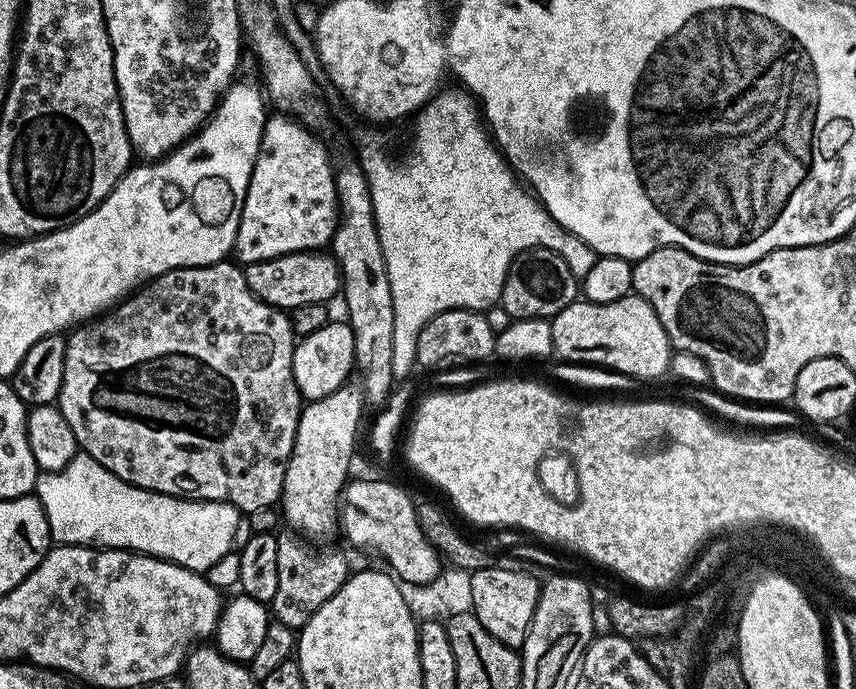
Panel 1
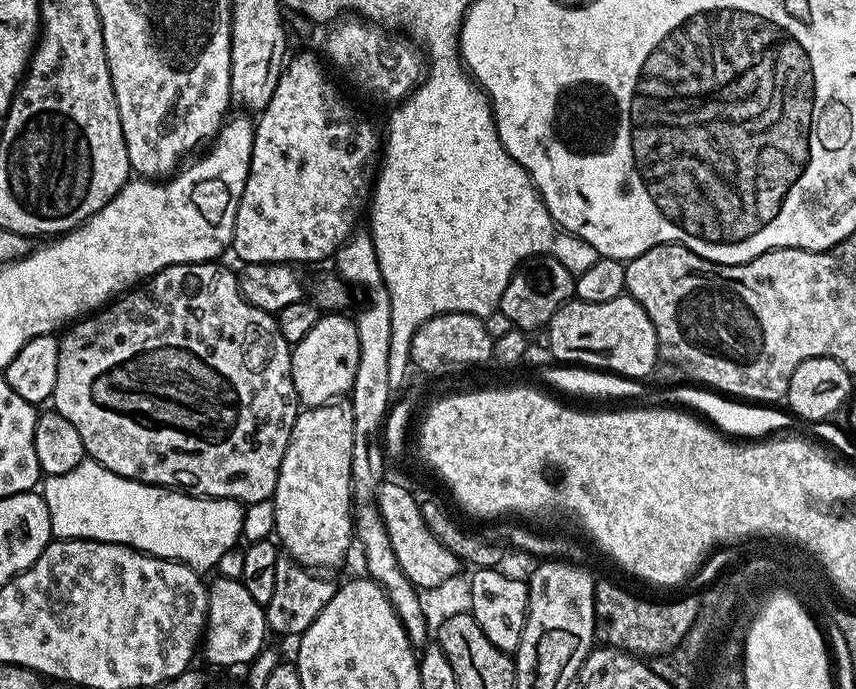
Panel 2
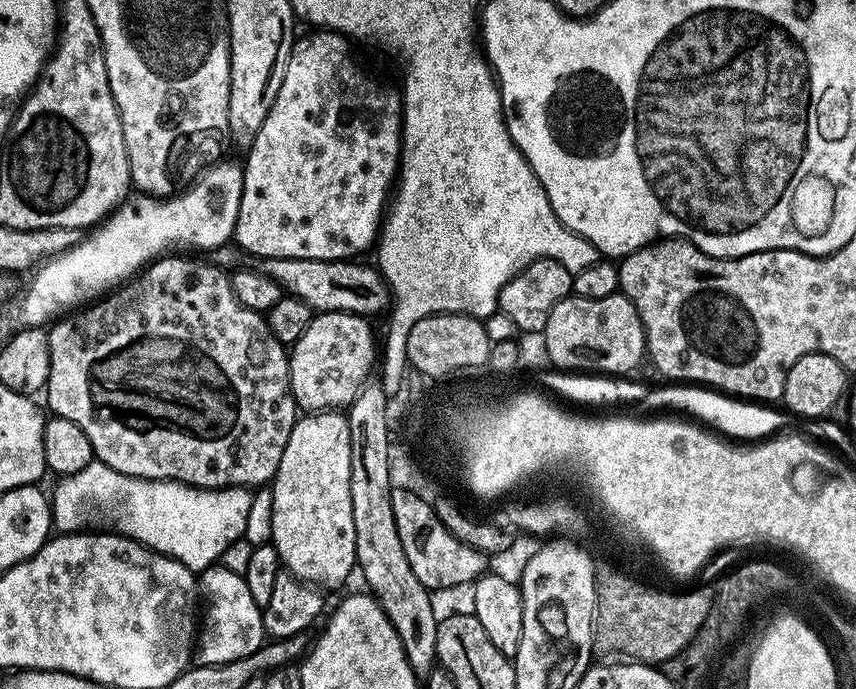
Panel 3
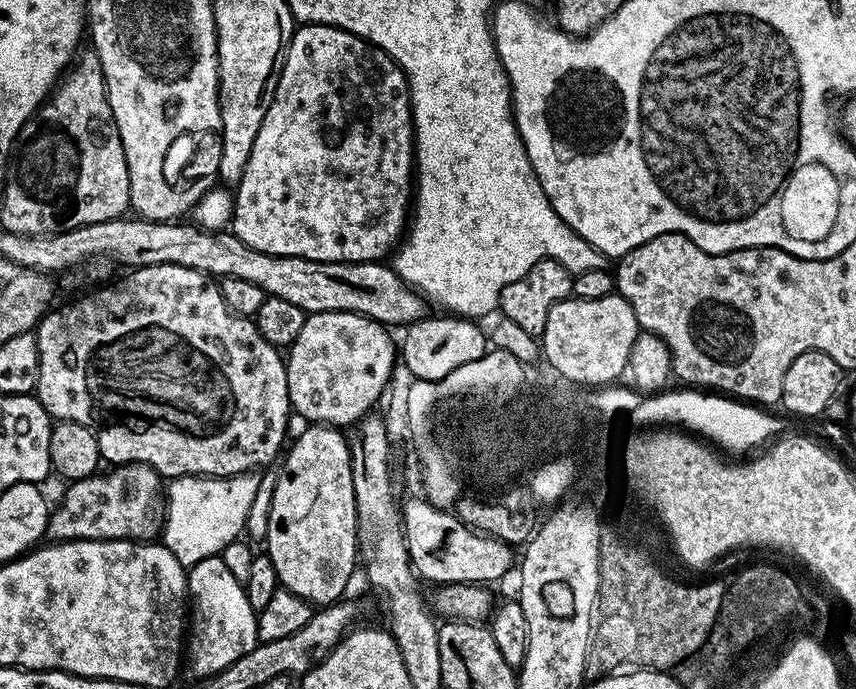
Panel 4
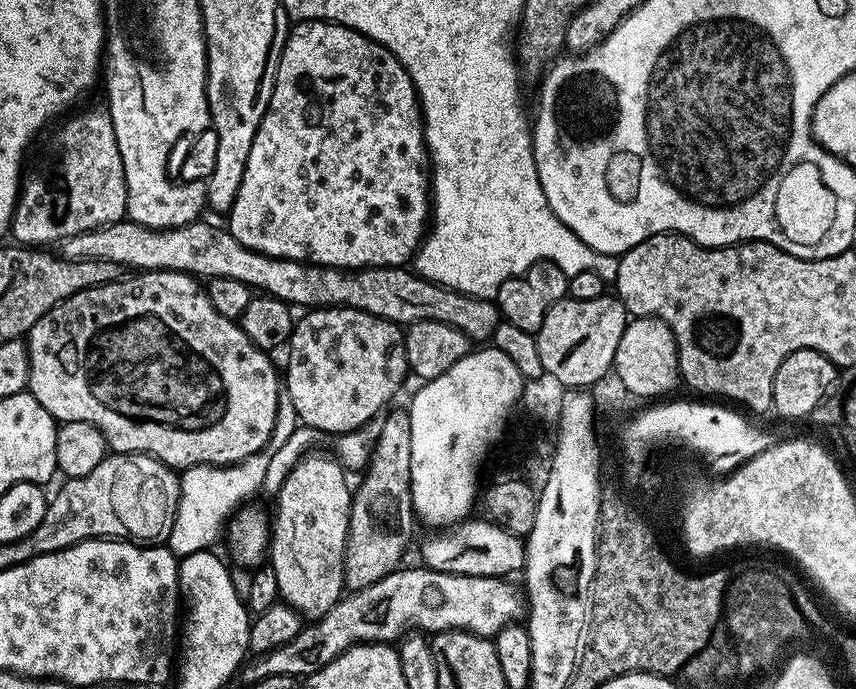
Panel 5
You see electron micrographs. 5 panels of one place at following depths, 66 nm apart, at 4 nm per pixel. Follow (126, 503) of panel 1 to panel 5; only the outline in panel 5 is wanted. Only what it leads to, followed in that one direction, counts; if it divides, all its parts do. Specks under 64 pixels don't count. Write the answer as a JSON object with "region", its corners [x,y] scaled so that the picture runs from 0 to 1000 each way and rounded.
{"region":[[[310,653],[298,656],[280,673],[232,673],[214,681],[209,687],[210,727],[206,756],[201,765],[201,779],[194,787],[195,794],[201,797],[201,806],[209,810],[246,797],[248,788],[263,776],[264,762],[282,733],[293,727],[290,724],[307,710],[311,676],[315,676],[317,663],[317,655]]]}

